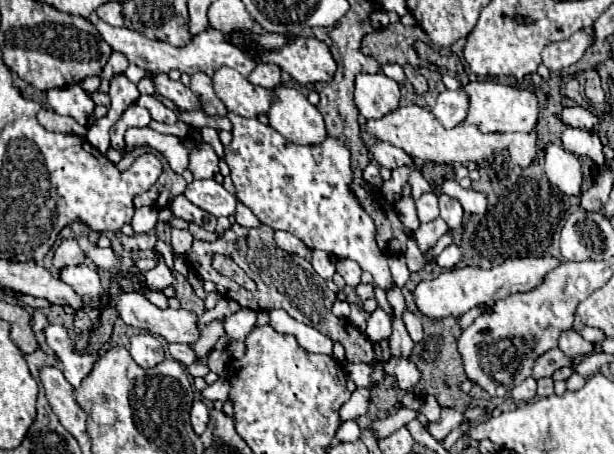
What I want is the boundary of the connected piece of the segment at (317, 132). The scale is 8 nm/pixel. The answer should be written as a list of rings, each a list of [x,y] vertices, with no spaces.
[[[279,84],[273,92],[277,92],[277,104],[269,108],[269,126],[295,144],[319,144],[325,140],[323,116],[299,90]]]

